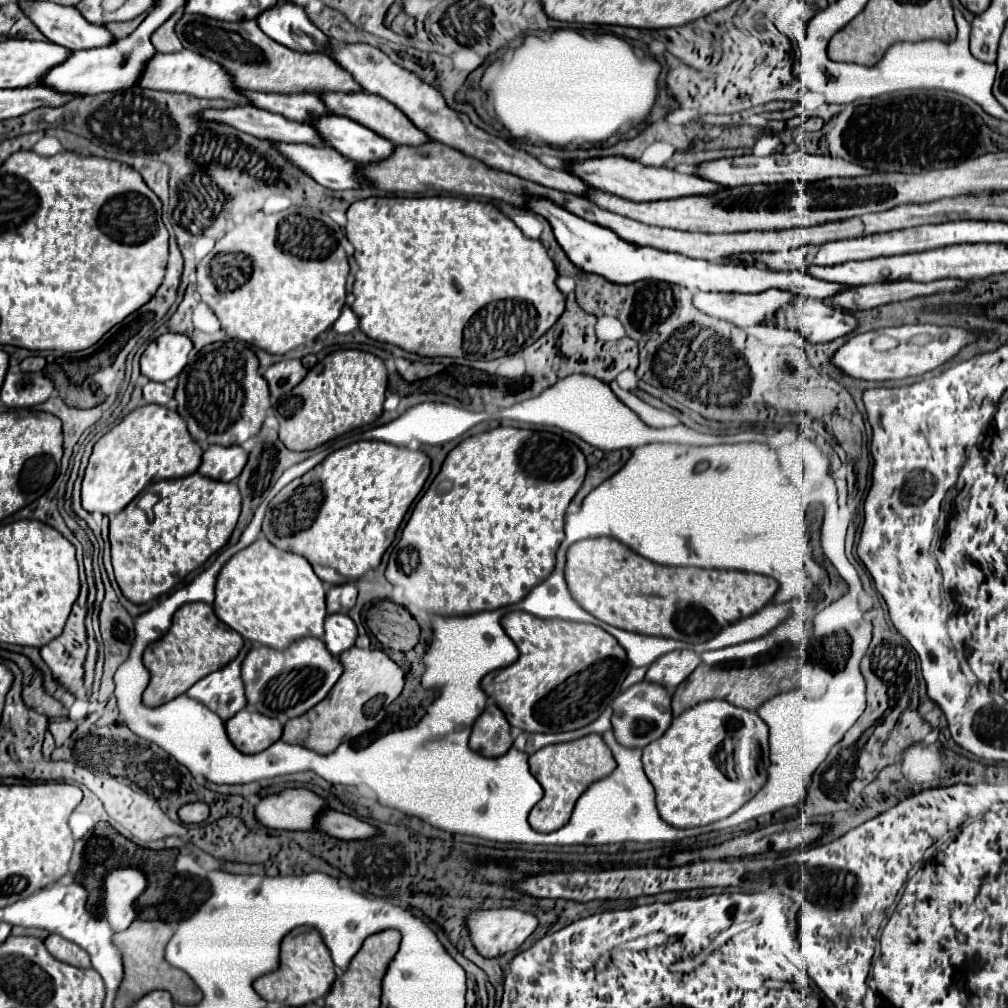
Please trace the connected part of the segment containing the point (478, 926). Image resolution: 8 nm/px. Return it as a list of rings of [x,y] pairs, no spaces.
[[[492,909],[468,915],[470,939],[484,957],[498,957],[518,949],[536,929],[538,919],[518,909]]]

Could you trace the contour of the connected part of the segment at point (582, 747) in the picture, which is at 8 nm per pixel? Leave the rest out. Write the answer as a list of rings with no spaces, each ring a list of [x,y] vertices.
[[[586,735],[576,741],[542,747],[542,749],[538,749],[538,753],[530,755],[528,765],[530,765],[530,773],[538,779],[538,783],[544,789],[544,797],[530,811],[528,823],[534,831],[542,831],[542,833],[564,827],[572,815],[574,803],[586,791],[586,787],[590,783],[610,775],[616,767],[614,757],[612,757],[610,749],[606,747],[602,735]]]

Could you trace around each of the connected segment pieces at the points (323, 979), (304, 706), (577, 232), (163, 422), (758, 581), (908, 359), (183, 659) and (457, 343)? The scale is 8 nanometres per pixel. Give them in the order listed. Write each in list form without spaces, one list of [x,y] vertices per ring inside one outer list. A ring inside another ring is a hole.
[[[296,927],[282,939],[282,953],[280,953],[280,967],[264,977],[254,981],[254,989],[266,1001],[276,1001],[288,1007],[300,1007],[312,1003],[318,997],[324,997],[336,979],[334,963],[330,949],[326,947],[322,935],[314,927]]]
[[[304,637],[286,651],[270,647],[252,649],[242,663],[242,681],[246,687],[246,701],[256,705],[256,711],[286,723],[292,717],[306,713],[310,707],[320,703],[334,687],[342,673],[340,661],[326,651],[322,639]]]
[[[534,201],[530,205],[534,213],[540,213],[544,219],[554,229],[556,241],[560,247],[566,251],[568,259],[588,271],[606,277],[612,283],[636,283],[642,279],[654,279],[654,281],[666,281],[666,283],[676,283],[688,289],[700,289],[700,291],[730,291],[730,293],[760,293],[766,289],[780,289],[780,291],[790,291],[794,295],[802,297],[814,297],[814,299],[824,299],[836,295],[842,285],[830,285],[828,281],[818,281],[810,277],[808,273],[800,271],[782,271],[774,273],[770,269],[762,267],[744,267],[744,265],[720,265],[720,263],[710,263],[710,261],[698,261],[684,257],[680,253],[668,253],[660,251],[654,247],[640,247],[628,241],[622,241],[620,237],[614,235],[614,231],[594,225],[590,221],[582,221],[580,217],[574,217],[574,213],[566,213],[564,209],[558,209],[558,205],[550,205],[550,201]]]
[[[144,405],[134,411],[130,411],[114,429],[110,429],[104,437],[98,439],[94,445],[94,451],[90,455],[86,475],[82,481],[82,507],[92,513],[100,511],[102,515],[116,515],[120,513],[150,481],[160,479],[174,479],[174,477],[186,477],[194,473],[200,465],[202,449],[200,445],[190,437],[184,419],[162,405]]]
[[[608,537],[584,539],[568,549],[564,577],[572,597],[600,621],[644,635],[662,635],[686,643],[704,643],[726,625],[768,605],[778,581],[758,573],[666,567],[640,557]]]
[[[902,325],[902,327],[890,327],[880,331],[868,331],[862,335],[850,337],[830,359],[834,367],[844,371],[850,377],[866,379],[866,381],[888,381],[888,379],[906,379],[906,377],[918,377],[924,375],[936,367],[940,367],[944,361],[952,359],[964,345],[972,343],[976,339],[976,333],[970,333],[962,327],[938,327],[938,325]],[[878,335],[890,335],[898,341],[898,345],[890,351],[874,351],[870,347],[872,339]]]
[[[186,603],[174,613],[168,633],[162,639],[150,643],[144,651],[144,665],[150,671],[150,683],[142,695],[144,705],[158,707],[186,693],[196,681],[200,681],[208,673],[228,665],[238,655],[242,645],[244,639],[236,631],[228,629],[228,625],[218,621],[212,605]]]
[[[368,197],[352,203],[346,211],[346,237],[354,245],[354,259],[358,263],[358,273],[354,281],[354,303],[352,309],[360,319],[360,329],[376,341],[398,345],[410,353],[420,357],[466,357],[466,359],[498,359],[504,355],[512,355],[534,341],[538,341],[562,315],[564,311],[564,295],[554,285],[556,269],[552,259],[548,257],[544,245],[540,241],[532,241],[522,235],[522,231],[494,205],[460,199],[460,197]]]

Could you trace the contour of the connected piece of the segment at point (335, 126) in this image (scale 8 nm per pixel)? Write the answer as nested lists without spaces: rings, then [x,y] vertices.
[[[322,117],[322,121],[314,121],[312,125],[318,125],[318,129],[330,137],[330,145],[338,153],[360,165],[380,163],[390,157],[396,147],[392,141],[346,117]]]

